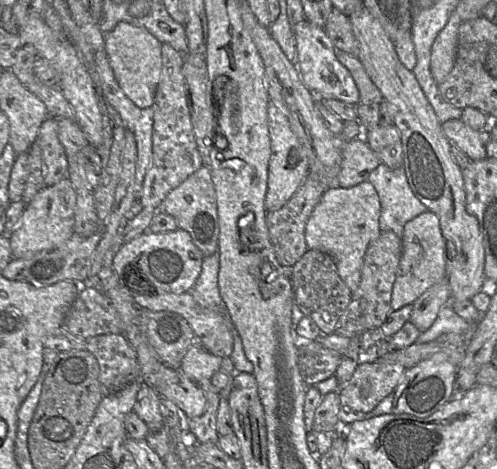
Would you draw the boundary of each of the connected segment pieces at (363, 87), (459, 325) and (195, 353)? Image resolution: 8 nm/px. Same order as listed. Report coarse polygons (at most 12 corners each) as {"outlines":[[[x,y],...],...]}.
{"outlines":[[[336,49],[339,62],[350,72],[361,104],[384,99],[360,60]],[[448,303],[440,308],[429,329],[415,343],[435,341],[448,332],[469,339],[475,326]],[[194,342],[180,370],[198,383],[219,371],[222,359]]]}

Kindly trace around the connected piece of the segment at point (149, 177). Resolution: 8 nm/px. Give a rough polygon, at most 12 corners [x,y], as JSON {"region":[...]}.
{"region":[[161,44],[152,161],[140,206],[203,165],[187,104],[184,54]]}

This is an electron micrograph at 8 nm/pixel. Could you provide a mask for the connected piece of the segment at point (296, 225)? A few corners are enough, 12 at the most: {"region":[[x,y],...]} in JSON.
{"region":[[308,174],[290,200],[267,211],[277,261],[291,268],[307,251],[305,227],[327,187]]}

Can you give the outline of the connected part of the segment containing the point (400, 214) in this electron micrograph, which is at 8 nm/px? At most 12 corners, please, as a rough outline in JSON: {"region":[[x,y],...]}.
{"region":[[380,163],[368,180],[380,199],[381,231],[401,238],[428,210],[403,166]]}

